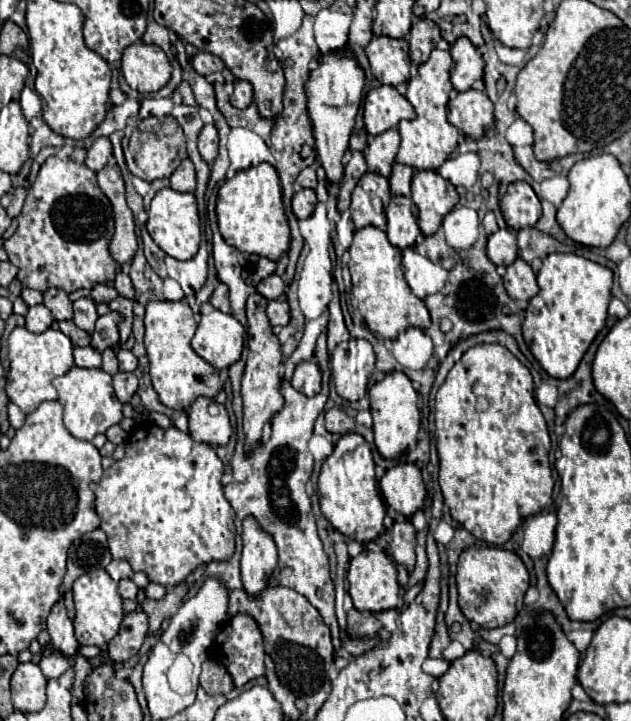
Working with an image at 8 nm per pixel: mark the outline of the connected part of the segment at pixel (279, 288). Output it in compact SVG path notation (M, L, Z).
M273 273L273 275L265 277L265 281L261 281L261 283L257 285L257 291L271 301L271 299L283 297L283 295L285 295L285 287L287 287L285 281L283 281L279 275Z

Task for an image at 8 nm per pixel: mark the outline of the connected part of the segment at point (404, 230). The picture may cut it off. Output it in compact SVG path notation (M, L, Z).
M393 197L387 207L387 237L391 245L405 249L415 245L421 229L417 225L413 201L409 197Z

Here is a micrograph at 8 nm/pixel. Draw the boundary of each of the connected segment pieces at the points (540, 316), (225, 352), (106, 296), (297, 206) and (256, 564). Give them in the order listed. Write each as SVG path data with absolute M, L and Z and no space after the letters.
M553 253L537 273L539 293L529 301L523 319L523 339L539 365L555 379L573 375L581 357L603 329L611 299L611 269L579 255Z
M211 311L201 317L191 347L201 359L221 371L241 359L243 333L243 325L233 315Z
M95 285L93 289L91 289L91 299L95 301L95 303L109 303L109 301L113 301L117 297L117 291L113 289L113 287L109 287L109 285Z
M299 189L295 195L293 195L293 213L297 219L305 219L313 213L315 205L317 205L317 197L315 197L315 191L313 189Z
M253 517L243 521L243 557L241 557L241 581L243 591L261 599L267 581L277 567L277 547Z

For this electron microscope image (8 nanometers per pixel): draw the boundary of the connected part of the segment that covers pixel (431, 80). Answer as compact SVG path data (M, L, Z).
M433 49L431 57L423 65L419 65L417 77L409 79L405 97L415 107L417 117L413 121L405 119L399 123L399 133L401 133L401 147L397 153L399 163L409 165L413 169L437 171L447 161L451 151L455 149L459 131L455 125L451 125L447 121L447 101L449 101L449 91L453 89L451 81L449 81L451 65L453 65L453 59L451 59L449 51Z

